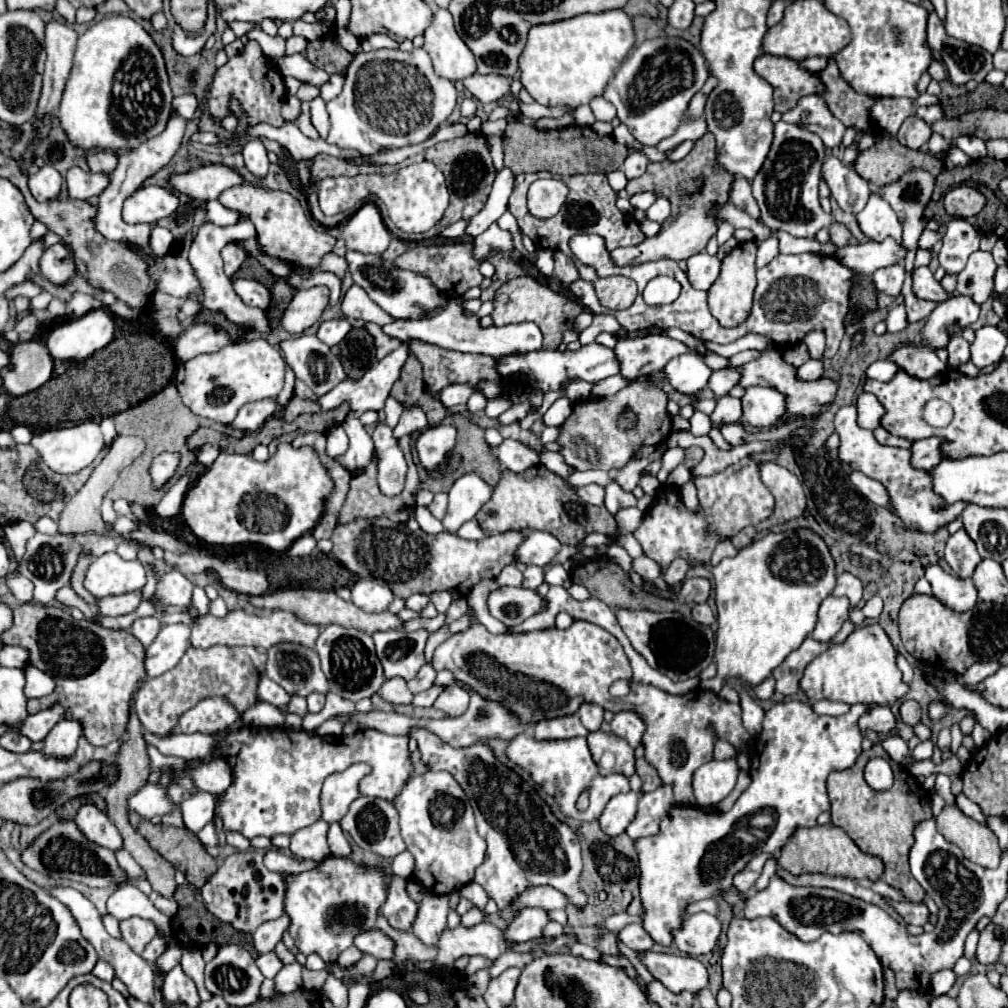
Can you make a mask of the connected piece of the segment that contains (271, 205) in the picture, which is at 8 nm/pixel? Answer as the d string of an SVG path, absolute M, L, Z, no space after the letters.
M239 184L239 186L223 190L219 196L219 202L233 210L241 210L241 214L245 214L255 224L257 238L259 238L261 246L265 248L265 252L269 256L281 258L293 266L317 266L317 262L327 252L331 252L331 248L335 244L335 238L331 234L317 232L309 224L299 200L287 192L261 190L255 186Z

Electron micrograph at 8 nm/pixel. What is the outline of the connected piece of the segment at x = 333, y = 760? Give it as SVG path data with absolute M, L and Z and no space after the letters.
M241 728L223 738L225 758L233 770L233 784L229 786L223 800L217 798L217 814L215 818L223 820L223 830L237 830L245 838L255 836L275 836L275 834L295 834L297 830L315 824L321 820L321 786L327 776L345 770L353 762L367 762L373 772L369 778L361 780L361 794L371 798L385 798L393 800L401 786L411 776L411 762L409 762L409 748L405 736L391 736L381 734L377 730L363 730L355 736L315 736L289 730L289 728Z

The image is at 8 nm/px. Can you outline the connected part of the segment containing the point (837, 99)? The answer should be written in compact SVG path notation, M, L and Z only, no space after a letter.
M831 58L827 68L819 72L821 82L825 82L827 92L823 94L829 110L845 124L855 128L857 132L867 132L871 118L869 108L873 106L875 98L869 98L865 94L857 94L839 74L839 68L835 60Z

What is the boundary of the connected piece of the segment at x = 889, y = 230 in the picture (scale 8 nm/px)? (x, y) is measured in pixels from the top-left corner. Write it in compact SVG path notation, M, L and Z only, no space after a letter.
M871 194L867 206L857 214L857 222L863 230L863 234L871 240L881 242L887 236L893 236L901 240L901 224L893 208L879 196Z

